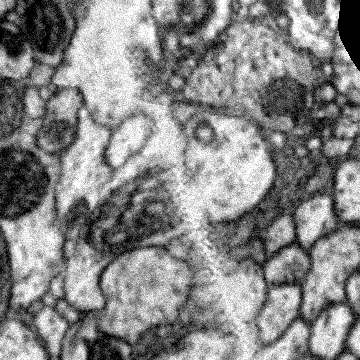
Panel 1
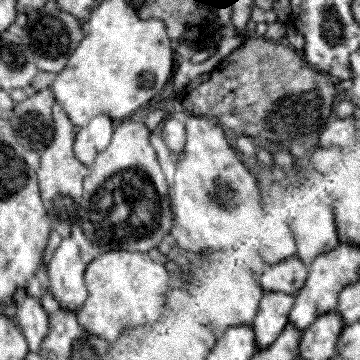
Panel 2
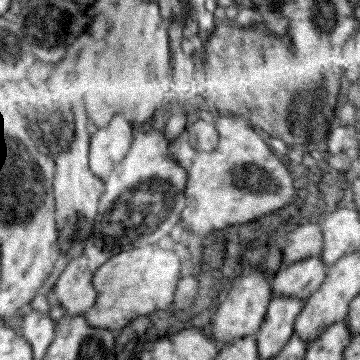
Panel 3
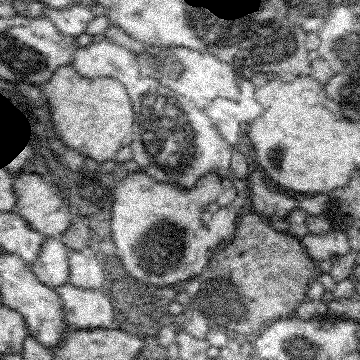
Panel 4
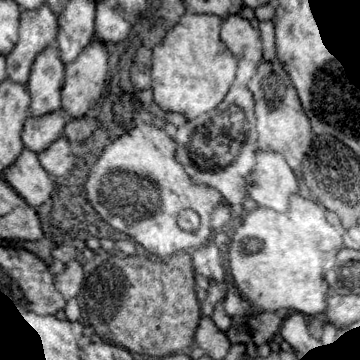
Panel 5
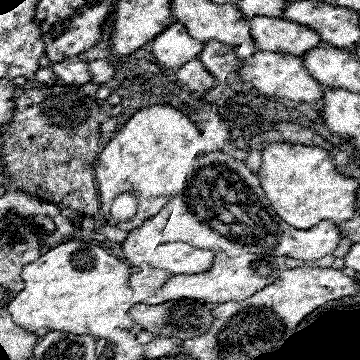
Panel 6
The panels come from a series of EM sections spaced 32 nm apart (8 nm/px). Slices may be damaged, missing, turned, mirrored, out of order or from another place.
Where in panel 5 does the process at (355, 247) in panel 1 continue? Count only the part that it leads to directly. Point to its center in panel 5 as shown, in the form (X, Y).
(0, 126)

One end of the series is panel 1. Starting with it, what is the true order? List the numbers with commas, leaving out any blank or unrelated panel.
1, 6, 2, 3, 4, 5

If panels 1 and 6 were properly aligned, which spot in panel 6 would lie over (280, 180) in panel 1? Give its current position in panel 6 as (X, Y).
(147, 101)

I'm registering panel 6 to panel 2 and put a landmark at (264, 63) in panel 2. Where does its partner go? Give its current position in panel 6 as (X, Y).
(27, 157)

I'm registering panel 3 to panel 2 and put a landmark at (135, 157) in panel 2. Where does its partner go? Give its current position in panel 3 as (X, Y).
(155, 165)

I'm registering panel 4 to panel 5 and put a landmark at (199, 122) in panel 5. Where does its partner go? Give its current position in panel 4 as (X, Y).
(138, 133)

